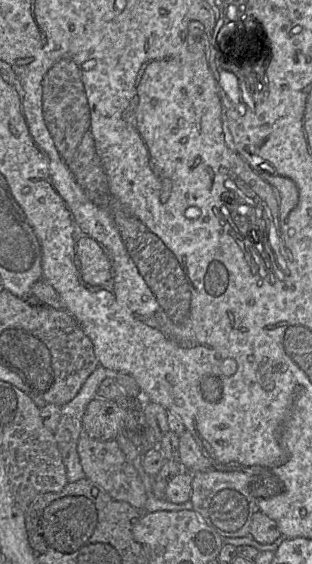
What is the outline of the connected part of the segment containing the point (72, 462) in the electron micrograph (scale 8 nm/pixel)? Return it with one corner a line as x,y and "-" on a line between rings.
98,365
86,379
75,398
61,407
60,421
53,433
69,483
85,478
77,452
78,441
83,433
82,418
87,405
97,397
97,389
105,378
106,369

